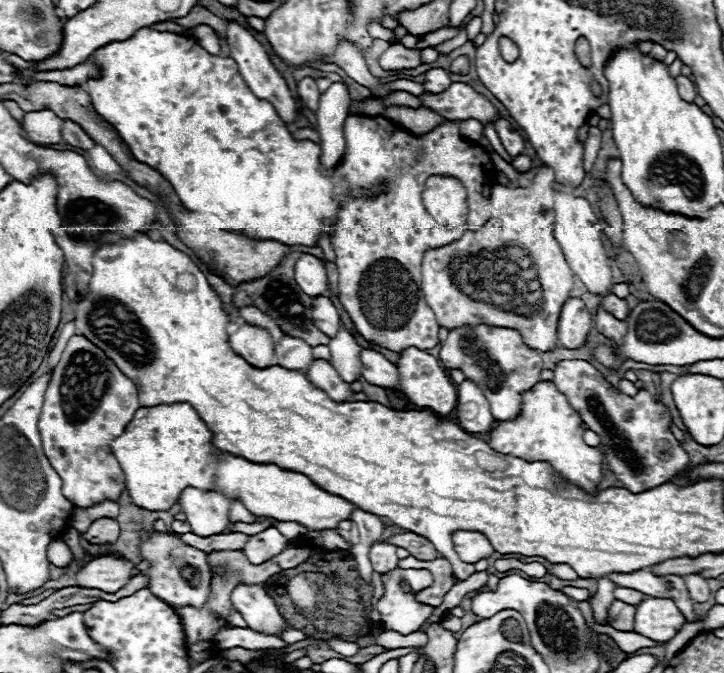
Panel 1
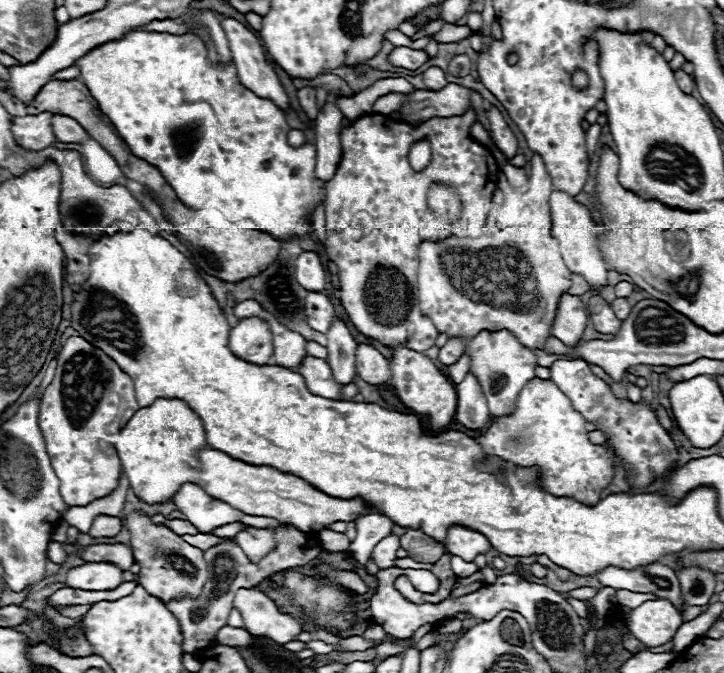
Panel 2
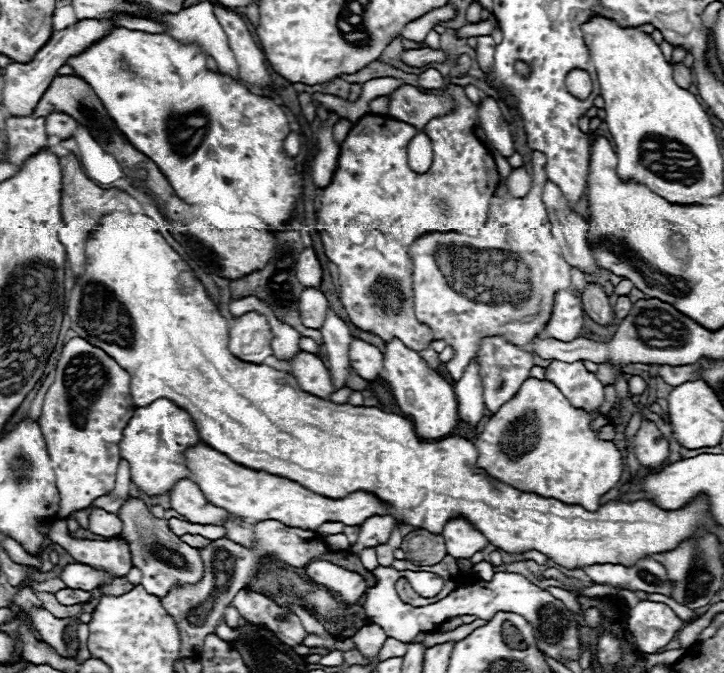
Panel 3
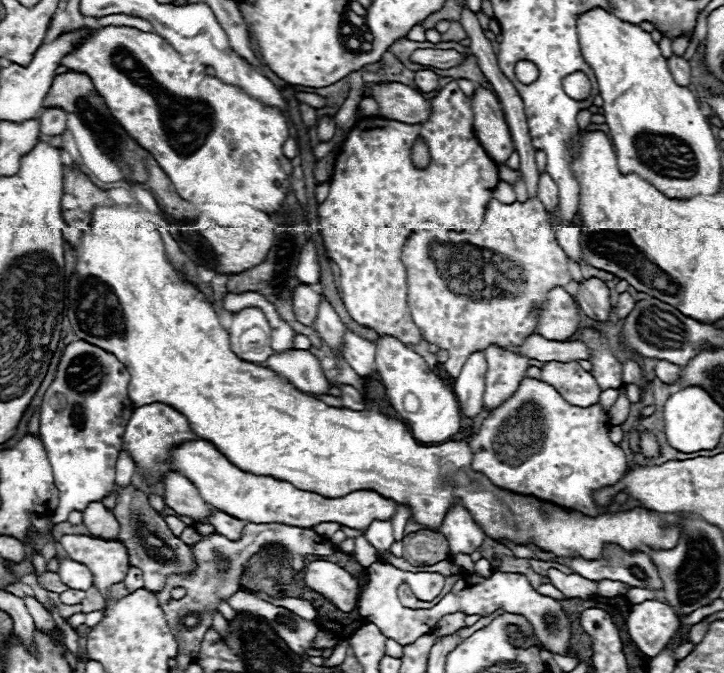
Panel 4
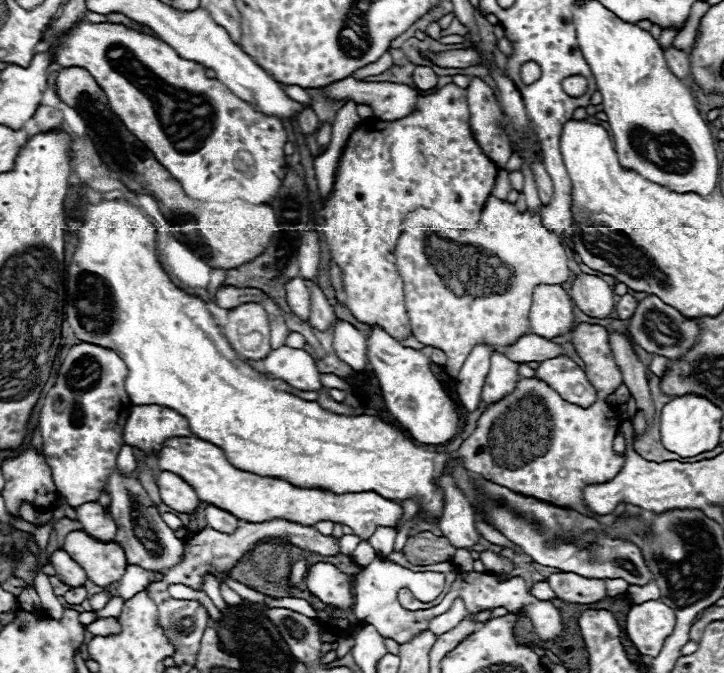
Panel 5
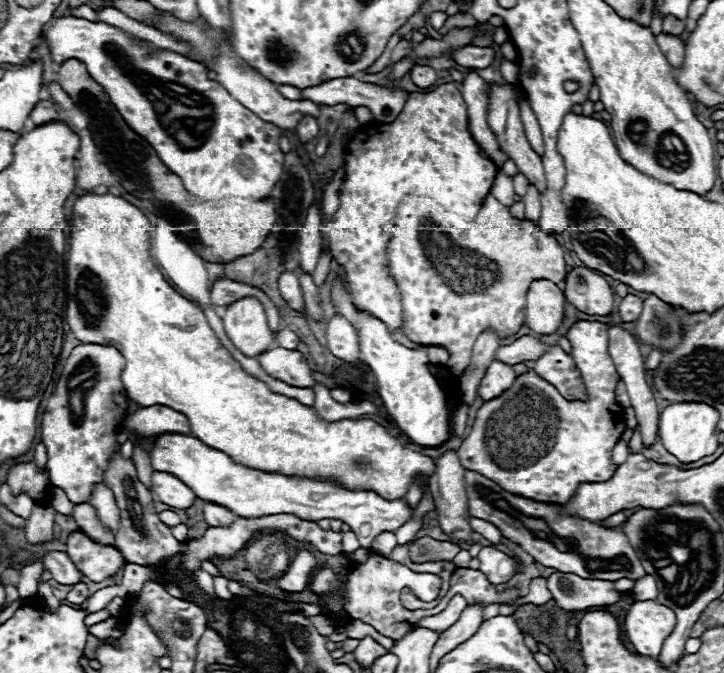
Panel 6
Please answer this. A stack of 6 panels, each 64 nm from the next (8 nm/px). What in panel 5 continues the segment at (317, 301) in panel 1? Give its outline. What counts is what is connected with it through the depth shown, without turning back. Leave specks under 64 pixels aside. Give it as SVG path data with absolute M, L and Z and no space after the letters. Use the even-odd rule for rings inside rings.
M302 278L288 280L286 300L288 300L288 306L292 308L292 312L298 318L302 318L304 322L308 322L308 318L310 318L310 294L308 294L306 282Z

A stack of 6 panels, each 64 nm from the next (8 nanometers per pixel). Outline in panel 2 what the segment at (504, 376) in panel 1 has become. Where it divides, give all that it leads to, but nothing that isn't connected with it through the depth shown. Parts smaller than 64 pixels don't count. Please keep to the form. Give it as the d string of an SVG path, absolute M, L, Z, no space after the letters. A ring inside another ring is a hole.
M498 330L498 332L480 332L474 340L470 342L462 342L458 338L452 338L446 342L444 348L440 348L440 356L438 360L446 366L454 364L464 352L470 354L470 372L478 378L480 386L482 386L482 392L484 392L484 398L488 402L488 410L492 416L504 416L504 414L510 414L512 408L514 408L514 402L520 394L520 390L524 388L524 384L528 380L532 380L536 374L534 374L534 368L538 366L536 364L536 354L522 346L508 330Z

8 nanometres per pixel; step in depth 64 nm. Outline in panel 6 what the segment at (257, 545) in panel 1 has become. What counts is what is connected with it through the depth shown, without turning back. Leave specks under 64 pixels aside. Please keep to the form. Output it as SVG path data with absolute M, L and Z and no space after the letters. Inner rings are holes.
M212 502L204 504L204 520L208 522L208 526L228 526L234 518L236 516L220 504L212 504Z

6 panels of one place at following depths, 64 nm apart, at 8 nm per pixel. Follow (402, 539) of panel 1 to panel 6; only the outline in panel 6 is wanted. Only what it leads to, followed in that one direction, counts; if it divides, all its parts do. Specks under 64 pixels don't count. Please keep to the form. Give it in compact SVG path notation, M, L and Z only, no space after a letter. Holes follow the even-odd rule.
M416 538L410 542L410 558L414 562L428 562L428 560L452 560L462 548L452 542L440 542L432 538Z

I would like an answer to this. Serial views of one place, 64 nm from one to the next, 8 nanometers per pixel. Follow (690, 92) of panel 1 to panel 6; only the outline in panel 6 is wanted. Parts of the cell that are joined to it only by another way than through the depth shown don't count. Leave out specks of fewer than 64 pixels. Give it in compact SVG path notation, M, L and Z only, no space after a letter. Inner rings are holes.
M658 34L656 42L660 46L660 50L664 52L664 56L668 58L668 62L674 68L680 68L682 60L684 60L684 42L680 40L680 36L672 36L672 34Z

